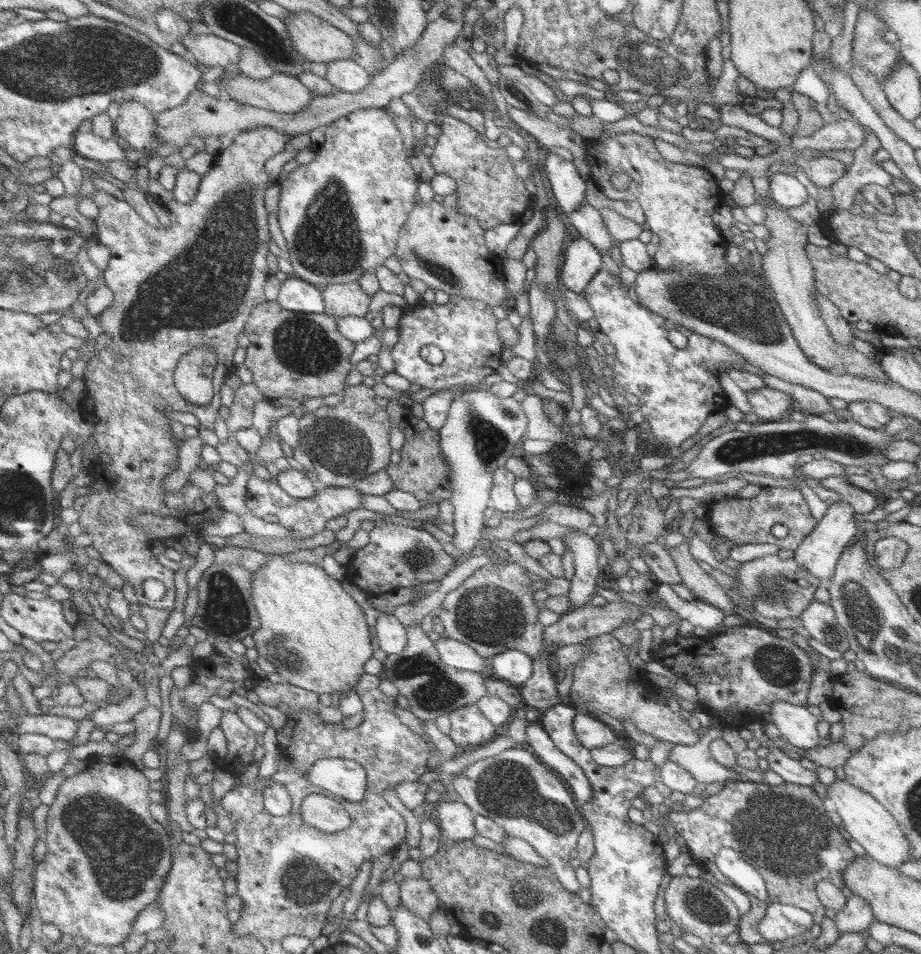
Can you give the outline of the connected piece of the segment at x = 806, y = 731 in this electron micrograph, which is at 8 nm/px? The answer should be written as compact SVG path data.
M776 702L769 713L775 728L780 730L780 738L790 746L808 750L823 743L816 730L819 718L810 714L807 707Z

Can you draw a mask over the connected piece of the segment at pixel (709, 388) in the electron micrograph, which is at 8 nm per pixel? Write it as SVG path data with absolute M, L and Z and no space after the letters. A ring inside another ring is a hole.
M600 270L594 275L594 279L588 283L583 296L593 310L593 317L600 325L600 331L604 332L610 340L610 344L616 349L616 353L611 357L611 367L613 378L618 389L623 394L627 391L638 397L640 412L644 420L650 426L650 432L654 438L664 446L677 452L678 447L688 438L699 432L710 414L724 411L730 401L724 394L720 385L720 370L722 364L728 369L739 369L746 360L737 352L730 350L725 344L707 336L692 332L684 327L680 327L674 322L650 312L644 305L637 302L631 291L626 290L620 278L614 277L607 270ZM675 328L682 332L688 339L688 345L684 349L674 347L668 339L668 331Z

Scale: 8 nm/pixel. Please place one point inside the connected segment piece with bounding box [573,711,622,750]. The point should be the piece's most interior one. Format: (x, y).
(592, 733)

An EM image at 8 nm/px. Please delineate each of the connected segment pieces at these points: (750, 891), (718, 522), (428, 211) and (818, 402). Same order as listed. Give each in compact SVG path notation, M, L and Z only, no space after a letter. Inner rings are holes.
M720 849L715 858L719 876L732 885L740 888L749 897L756 897L770 903L763 876L734 849Z
M762 487L760 493L750 499L738 496L723 501L712 502L710 517L706 516L716 535L734 540L738 545L748 543L776 544L781 550L796 550L809 532L816 526L817 520L811 515L809 505L798 487ZM774 524L788 526L788 535L777 539L770 533Z
M436 200L430 204L421 202L404 226L395 255L411 279L423 281L434 291L441 290L450 297L484 302L492 308L504 307L504 302L508 300L504 280L496 274L496 268L482 258L482 252L472 252L472 248L482 248L482 236L484 229L479 221L461 213L457 206L450 207Z
M768 374L761 377L768 387L785 392L796 400L800 405L800 412L803 412L806 416L822 416L832 411L841 416L840 410L833 409L830 403L828 403L827 397L822 396L819 392L814 392L811 388L804 388L804 386L798 386L798 384L790 384L790 382L784 382L784 380Z

